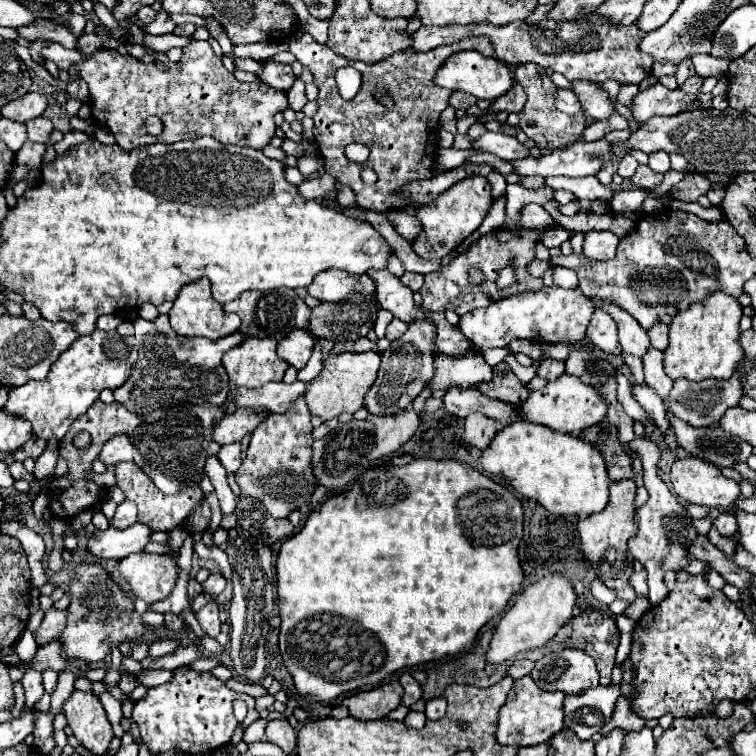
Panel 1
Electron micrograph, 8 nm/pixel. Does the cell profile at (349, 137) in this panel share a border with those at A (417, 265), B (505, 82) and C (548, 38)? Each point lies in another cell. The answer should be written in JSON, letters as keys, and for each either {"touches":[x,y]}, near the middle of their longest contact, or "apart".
{"A":{"touches":[374,211]},"B":{"touches":[449,57]},"C":{"touches":[459,41]}}

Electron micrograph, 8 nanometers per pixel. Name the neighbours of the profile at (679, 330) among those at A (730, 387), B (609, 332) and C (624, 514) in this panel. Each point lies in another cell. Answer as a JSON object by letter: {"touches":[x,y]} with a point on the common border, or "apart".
{"A":{"touches":[706,378]},"B":"apart","C":"apart"}

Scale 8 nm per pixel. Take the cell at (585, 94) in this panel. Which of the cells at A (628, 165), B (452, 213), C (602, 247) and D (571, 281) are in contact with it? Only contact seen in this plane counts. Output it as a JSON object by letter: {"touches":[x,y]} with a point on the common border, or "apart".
{"A":"apart","B":"apart","C":"apart","D":"apart"}

